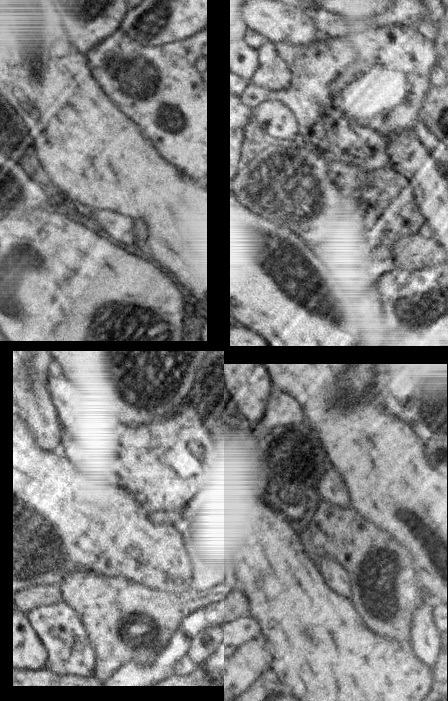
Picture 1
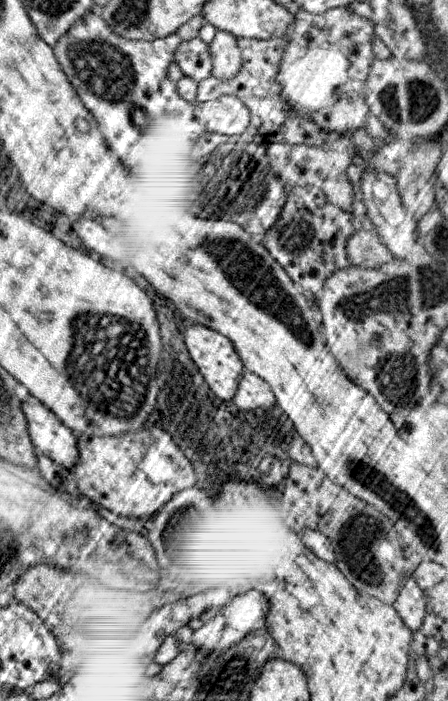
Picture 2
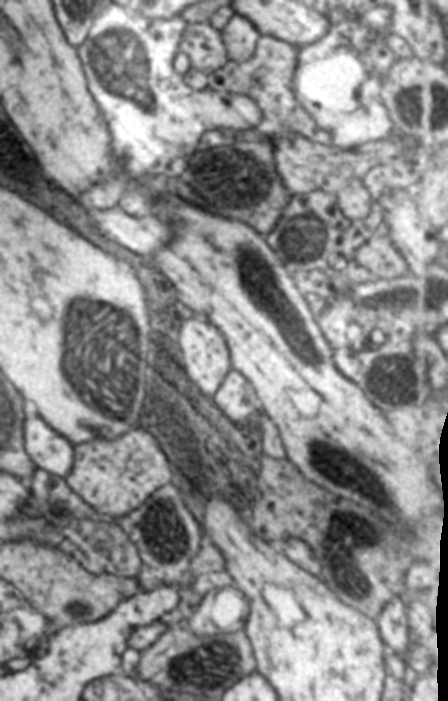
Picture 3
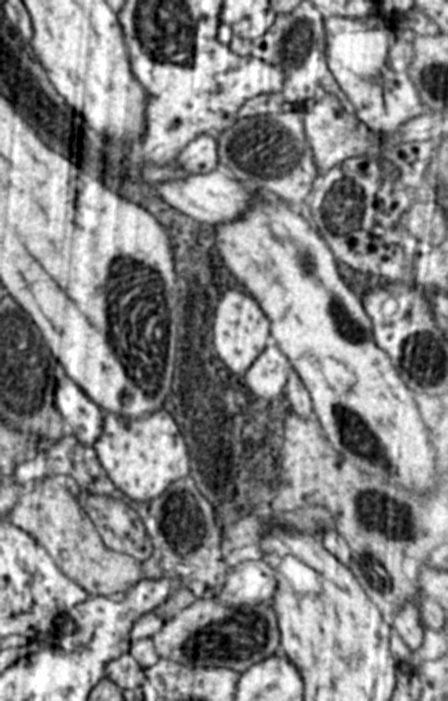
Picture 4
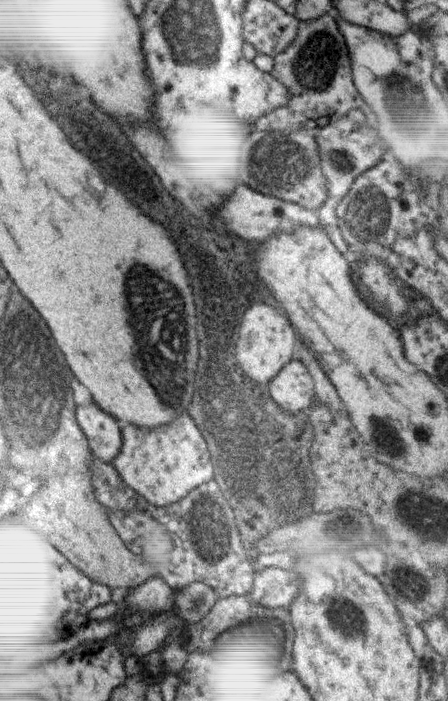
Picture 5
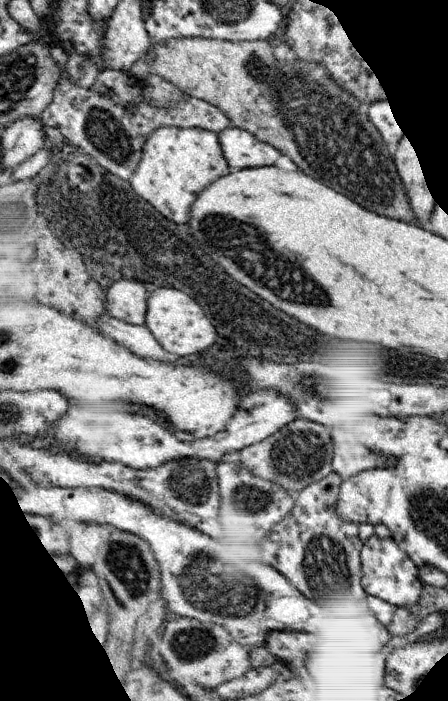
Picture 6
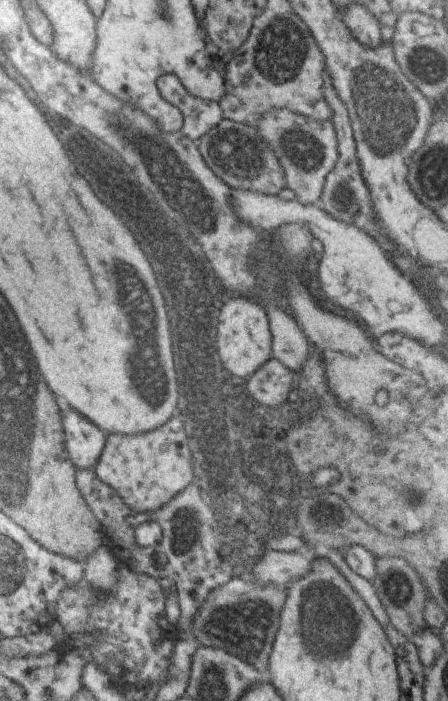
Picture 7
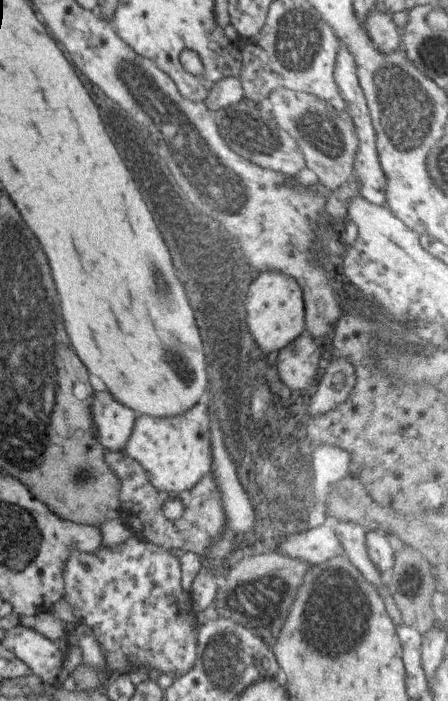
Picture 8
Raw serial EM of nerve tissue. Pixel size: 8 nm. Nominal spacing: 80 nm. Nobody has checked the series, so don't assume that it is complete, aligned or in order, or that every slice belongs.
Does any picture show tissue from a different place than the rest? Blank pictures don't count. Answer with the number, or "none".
none

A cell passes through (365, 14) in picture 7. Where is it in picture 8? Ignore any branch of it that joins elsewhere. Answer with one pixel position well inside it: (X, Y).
(383, 35)

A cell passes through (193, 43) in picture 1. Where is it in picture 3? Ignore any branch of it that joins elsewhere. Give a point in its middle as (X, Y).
(127, 64)

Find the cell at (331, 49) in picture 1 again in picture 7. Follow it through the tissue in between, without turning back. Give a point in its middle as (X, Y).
(279, 66)

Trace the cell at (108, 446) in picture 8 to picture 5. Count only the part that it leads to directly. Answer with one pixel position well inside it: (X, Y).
(103, 436)

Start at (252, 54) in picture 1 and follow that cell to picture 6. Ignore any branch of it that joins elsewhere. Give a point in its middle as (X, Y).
(386, 569)

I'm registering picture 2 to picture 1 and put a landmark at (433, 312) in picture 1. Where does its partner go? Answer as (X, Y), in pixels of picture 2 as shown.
(378, 310)

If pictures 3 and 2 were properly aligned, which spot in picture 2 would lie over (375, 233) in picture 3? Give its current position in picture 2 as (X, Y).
(363, 226)

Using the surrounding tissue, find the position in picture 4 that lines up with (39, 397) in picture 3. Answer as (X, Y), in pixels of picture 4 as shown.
(74, 352)

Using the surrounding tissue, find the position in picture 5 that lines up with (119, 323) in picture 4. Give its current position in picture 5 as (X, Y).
(141, 332)

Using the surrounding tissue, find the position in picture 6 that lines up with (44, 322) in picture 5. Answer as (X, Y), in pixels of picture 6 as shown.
(359, 208)

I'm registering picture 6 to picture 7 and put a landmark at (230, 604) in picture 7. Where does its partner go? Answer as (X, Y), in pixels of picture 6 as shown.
(27, 98)

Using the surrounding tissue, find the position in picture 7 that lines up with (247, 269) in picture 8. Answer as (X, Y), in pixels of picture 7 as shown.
(216, 295)

